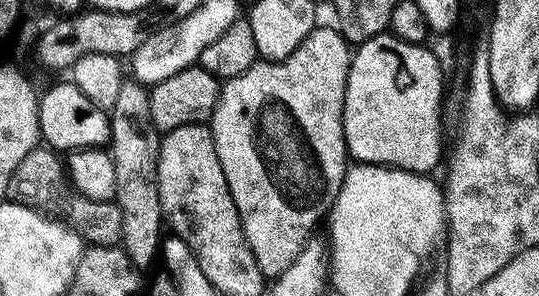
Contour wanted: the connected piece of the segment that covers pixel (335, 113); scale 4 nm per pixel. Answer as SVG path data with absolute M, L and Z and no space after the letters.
M318 26L313 29L306 40L285 60L272 62L259 62L247 70L247 74L239 74L239 78L224 81L221 89L221 97L217 103L217 109L213 111L211 127L215 138L215 150L219 154L219 162L223 166L223 174L227 174L227 186L231 186L231 198L235 198L235 206L241 215L243 230L247 234L247 240L255 258L259 262L259 270L267 278L278 278L291 269L293 263L299 258L309 241L314 239L317 227L322 227L323 221L329 216L333 203L339 198L343 190L344 178L348 174L351 165L349 147L345 141L345 99L347 98L347 86L349 85L349 71L353 65L354 49L341 37L336 27L324 28Z

